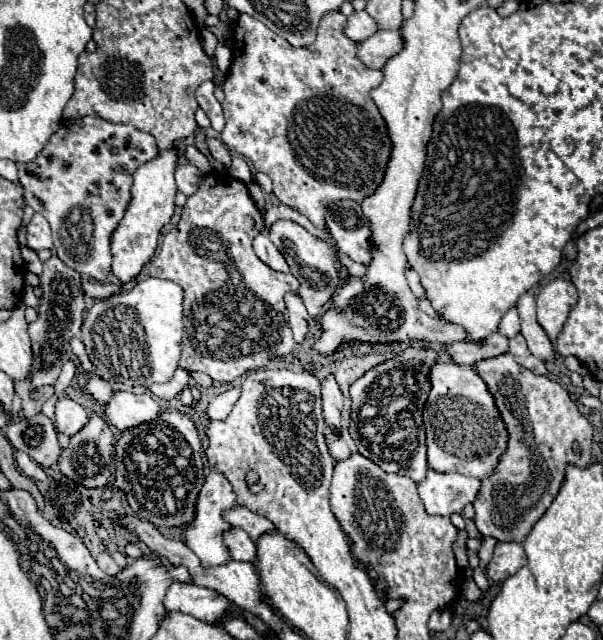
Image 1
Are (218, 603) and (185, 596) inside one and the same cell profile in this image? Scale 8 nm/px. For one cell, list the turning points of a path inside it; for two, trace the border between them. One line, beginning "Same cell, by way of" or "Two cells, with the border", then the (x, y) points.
Same cell, by way of (188, 602)

